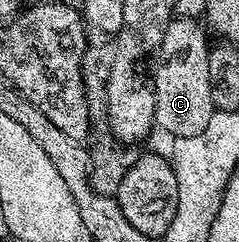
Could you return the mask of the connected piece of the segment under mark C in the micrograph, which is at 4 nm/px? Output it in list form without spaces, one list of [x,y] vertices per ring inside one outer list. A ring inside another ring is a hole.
[[[182,17],[172,18],[171,24],[165,29],[161,37],[161,45],[158,51],[154,52],[155,72],[150,72],[149,78],[155,89],[155,127],[158,130],[168,131],[175,139],[188,139],[205,125],[209,125],[209,117],[217,109],[213,105],[213,93],[209,81],[209,42],[207,43],[209,31],[199,19],[184,19]]]

